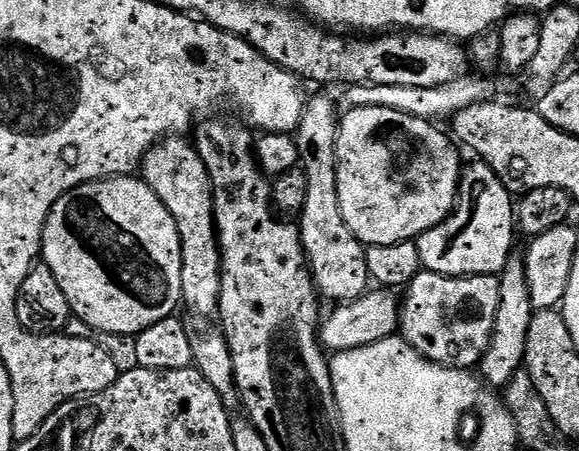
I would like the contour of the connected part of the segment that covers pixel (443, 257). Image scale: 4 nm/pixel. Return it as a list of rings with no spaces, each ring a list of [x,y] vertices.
[[[474,163],[478,165],[467,164],[462,174],[462,180],[458,182],[458,199],[454,207],[453,213],[450,213],[436,227],[432,227],[428,231],[424,231],[418,238],[418,250],[420,251],[420,259],[422,260],[422,268],[427,273],[439,273],[445,277],[492,277],[501,274],[502,268],[508,263],[508,259],[515,252],[514,237],[516,238],[516,201],[509,189],[504,187],[504,183],[500,183],[500,179],[492,171],[492,167],[488,167],[484,163]]]

